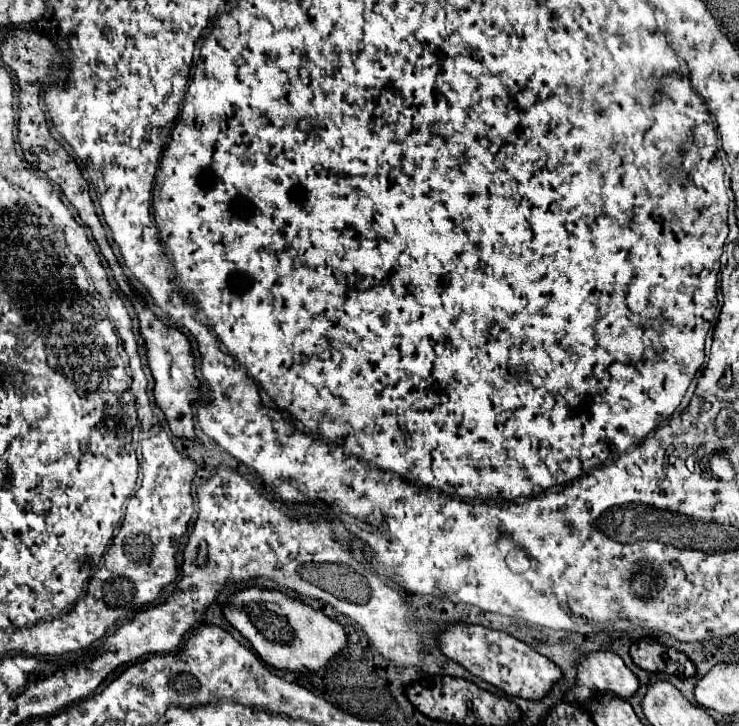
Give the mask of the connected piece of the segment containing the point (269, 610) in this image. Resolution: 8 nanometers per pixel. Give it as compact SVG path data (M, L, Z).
M245 587L227 599L223 615L245 639L251 641L261 659L275 669L317 671L347 645L347 635L337 621L277 589Z

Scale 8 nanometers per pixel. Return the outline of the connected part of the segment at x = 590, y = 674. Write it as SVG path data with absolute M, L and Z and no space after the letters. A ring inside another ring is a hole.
M611 651L589 653L577 661L577 683L589 687L595 695L615 693L621 699L629 699L639 689L639 679L623 663L623 659Z

